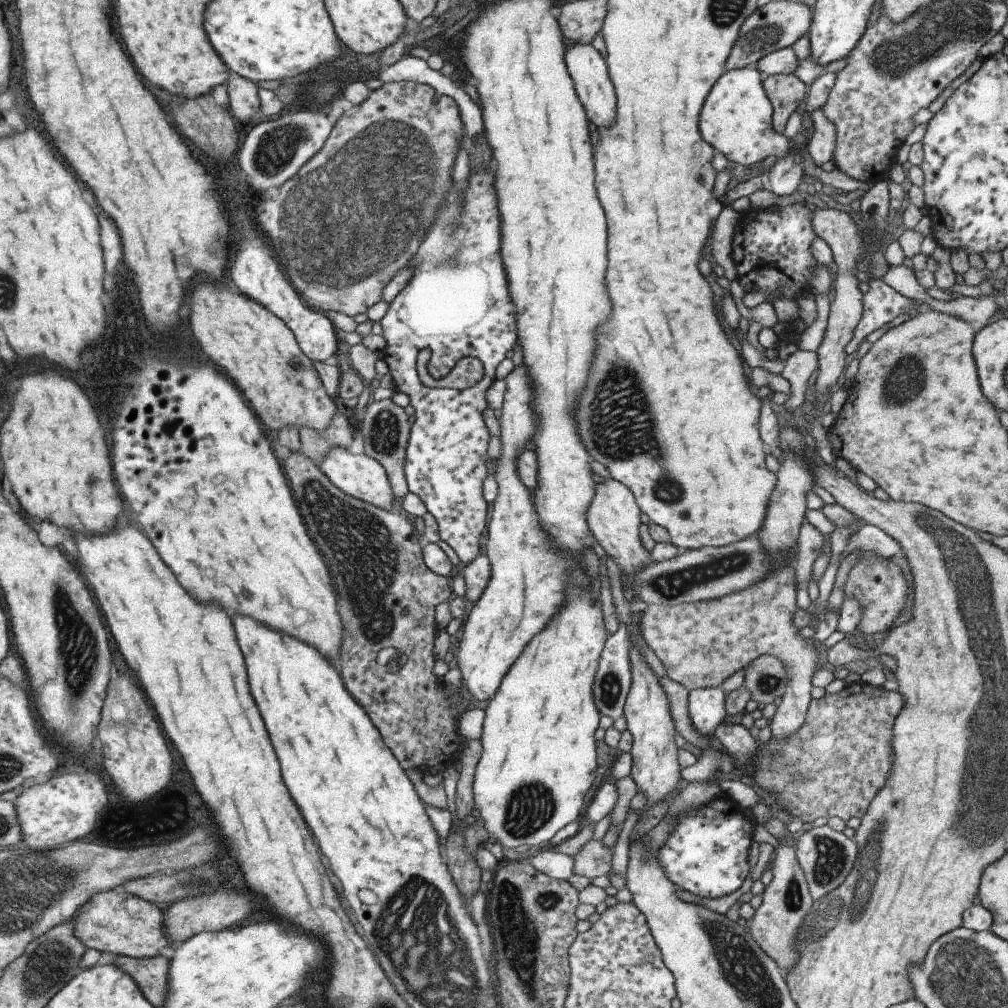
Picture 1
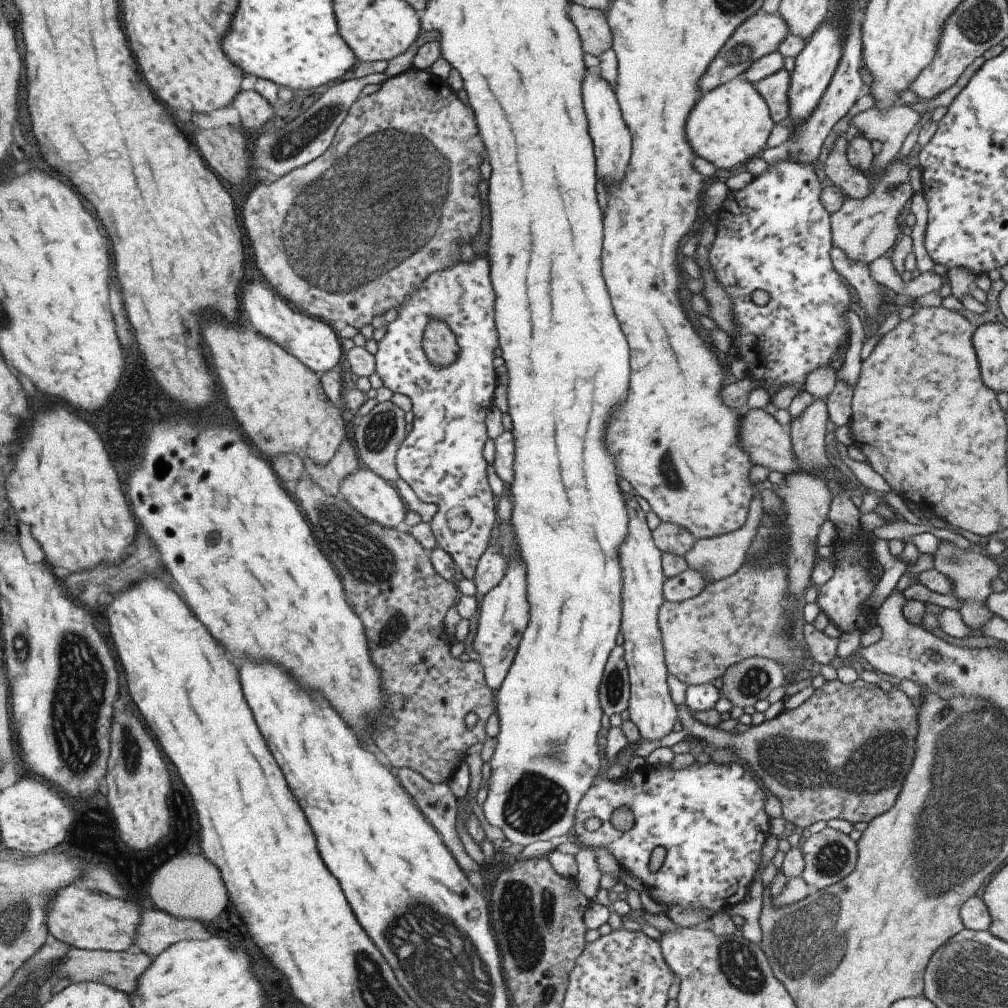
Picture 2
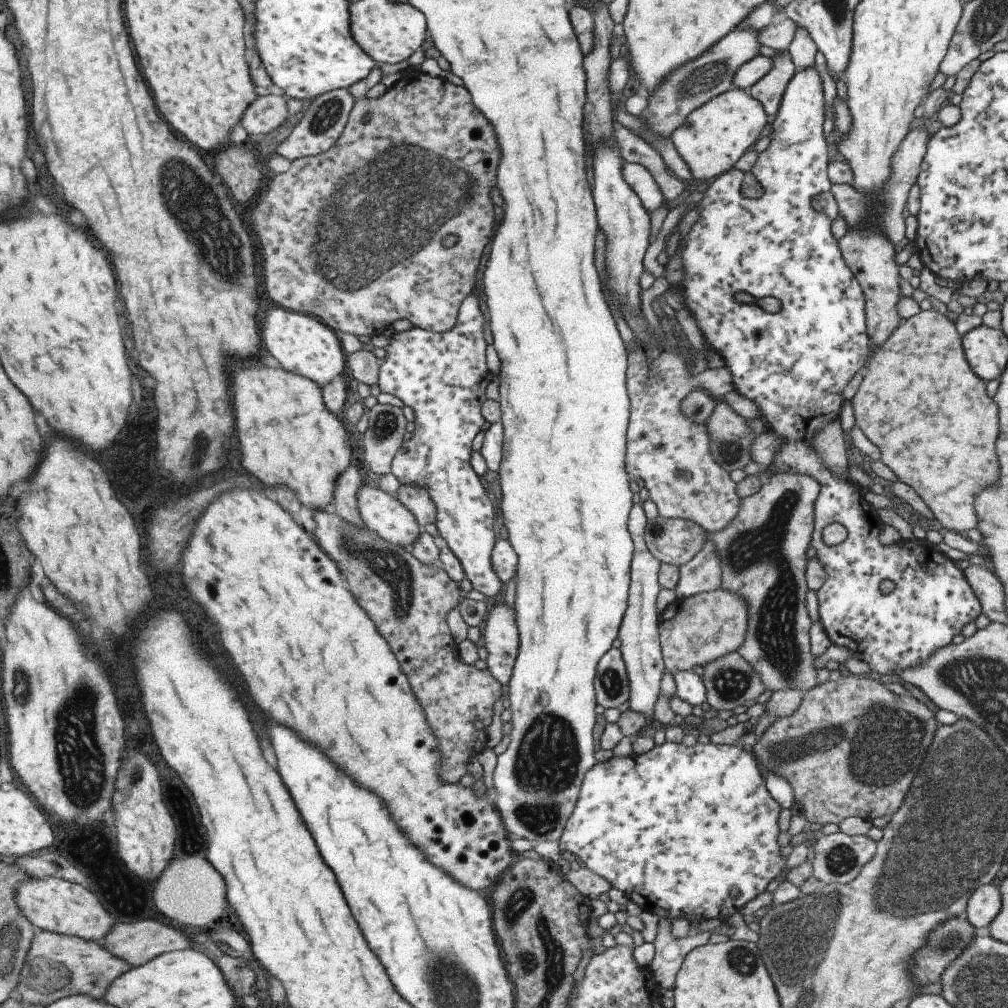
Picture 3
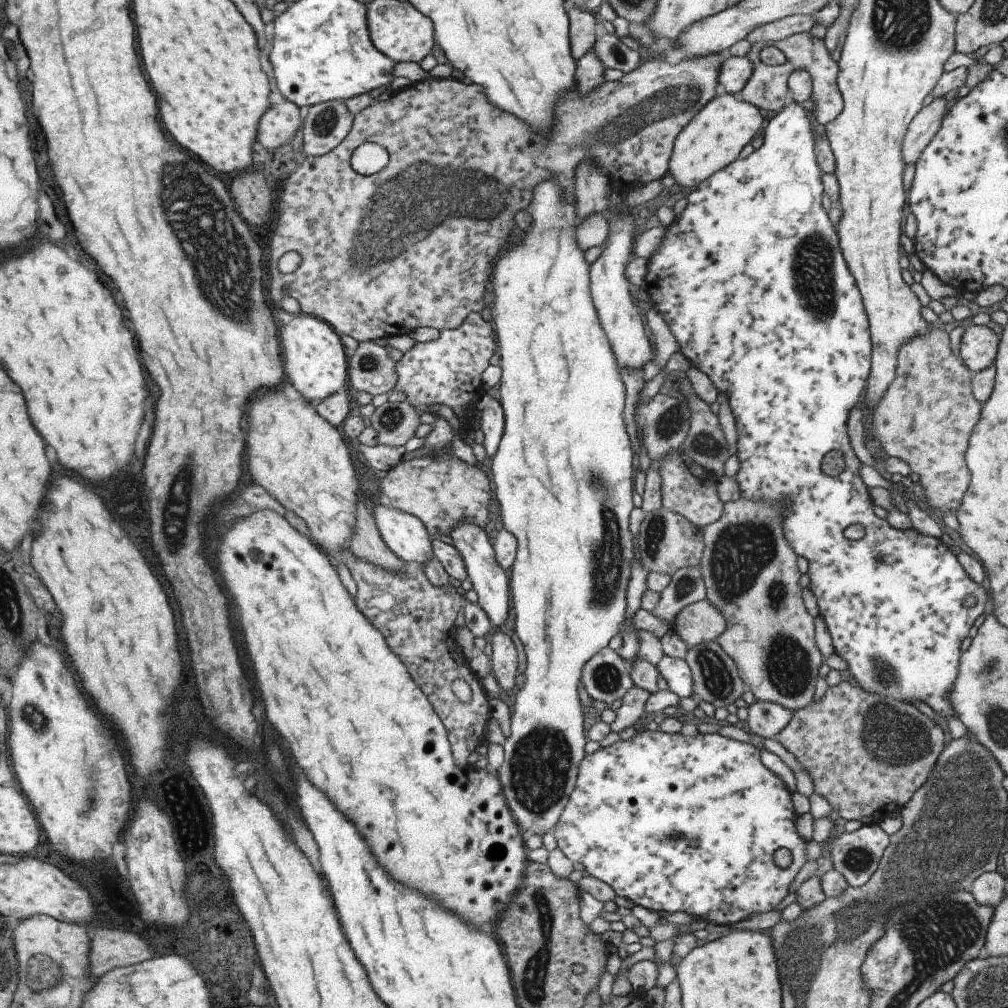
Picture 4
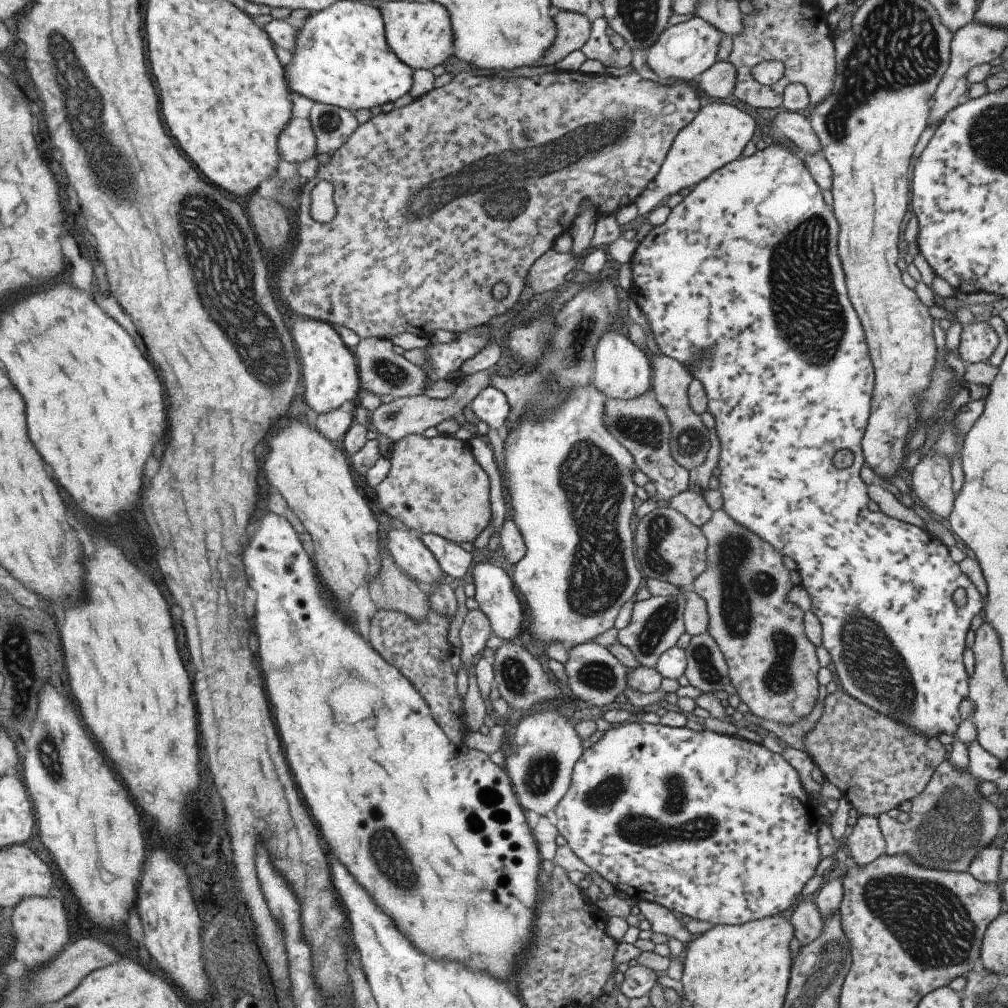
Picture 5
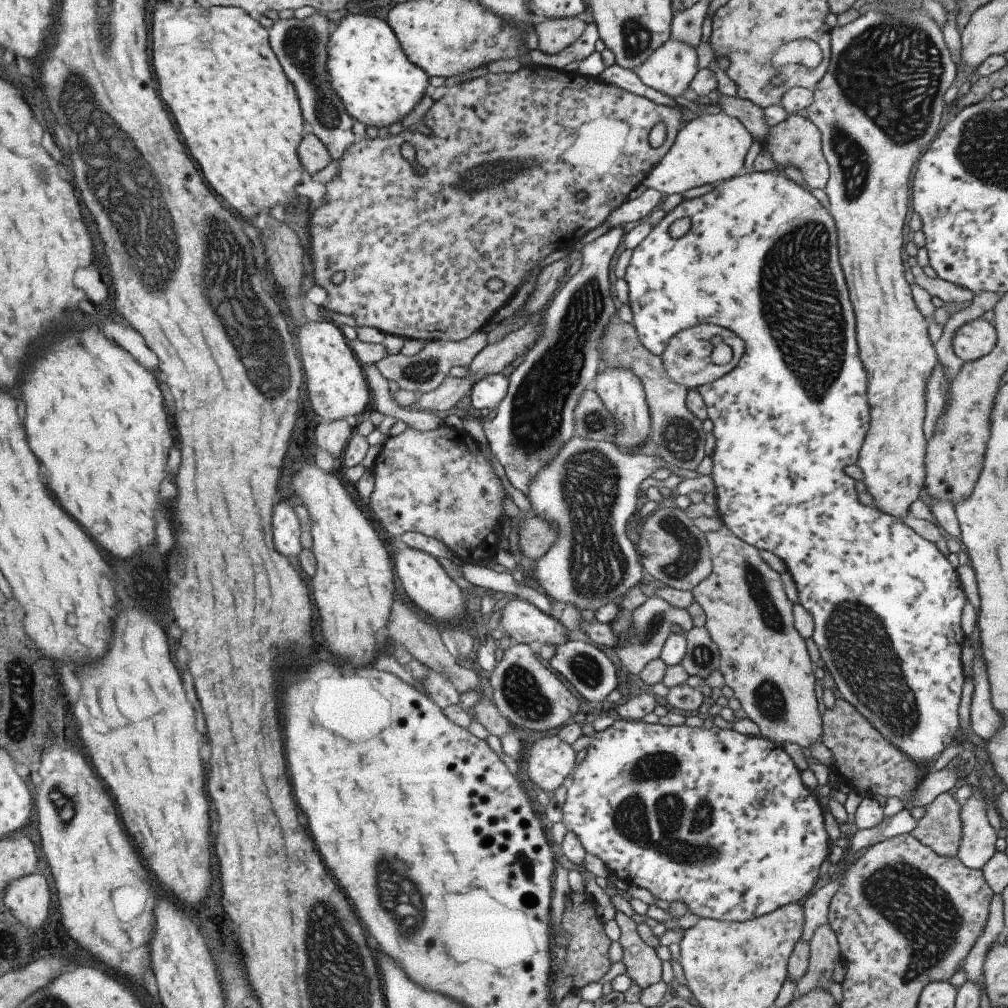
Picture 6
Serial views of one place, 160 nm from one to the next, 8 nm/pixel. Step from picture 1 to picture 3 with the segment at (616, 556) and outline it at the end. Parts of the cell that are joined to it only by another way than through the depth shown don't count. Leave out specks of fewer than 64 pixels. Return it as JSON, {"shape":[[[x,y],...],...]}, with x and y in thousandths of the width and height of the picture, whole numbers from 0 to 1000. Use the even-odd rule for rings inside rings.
{"shape":[[[627,500],[622,515],[628,548],[625,556],[625,576],[623,579],[622,601],[618,608],[612,633],[614,647],[621,665],[623,675],[624,703],[636,707],[642,716],[647,714],[648,699],[654,688],[654,675],[660,667],[655,648],[653,634],[653,609],[650,605],[650,593],[656,584],[653,578],[653,563],[655,558],[644,550],[638,531],[641,512],[635,500]]]}

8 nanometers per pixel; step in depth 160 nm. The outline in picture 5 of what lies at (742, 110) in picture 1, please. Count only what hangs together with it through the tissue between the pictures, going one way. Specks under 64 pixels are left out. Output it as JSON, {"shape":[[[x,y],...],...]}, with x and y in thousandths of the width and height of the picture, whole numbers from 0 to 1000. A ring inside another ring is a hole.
{"shape":[[[704,102],[694,106],[686,121],[683,121],[666,140],[664,149],[647,177],[650,187],[640,188],[629,197],[633,214],[642,213],[660,194],[669,193],[676,187],[700,178],[708,169],[735,156],[735,151],[743,139],[750,138],[751,123],[747,117],[723,103]]]}

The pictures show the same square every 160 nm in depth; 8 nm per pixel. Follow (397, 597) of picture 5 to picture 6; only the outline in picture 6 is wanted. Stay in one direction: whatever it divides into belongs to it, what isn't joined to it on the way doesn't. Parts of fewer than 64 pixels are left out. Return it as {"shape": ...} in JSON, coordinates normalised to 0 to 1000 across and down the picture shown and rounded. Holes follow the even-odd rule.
{"shape":[[[390,593],[390,599],[386,603],[386,615],[382,617],[385,632],[390,635],[393,641],[402,643],[406,649],[410,650],[414,657],[418,657],[426,666],[434,669],[441,669],[441,673],[449,679],[449,683],[455,690],[467,683],[477,683],[476,671],[469,665],[463,665],[459,661],[455,661],[450,653],[444,650],[441,641],[436,633],[436,626],[428,619],[424,619],[420,615],[416,615],[416,611],[412,607],[408,607],[404,601],[407,599],[398,598],[394,593]]]}

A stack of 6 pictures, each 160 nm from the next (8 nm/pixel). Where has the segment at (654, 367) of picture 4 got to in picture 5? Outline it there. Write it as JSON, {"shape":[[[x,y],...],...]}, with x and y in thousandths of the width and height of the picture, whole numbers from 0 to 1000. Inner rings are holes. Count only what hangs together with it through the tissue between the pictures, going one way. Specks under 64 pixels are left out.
{"shape":[[[642,388],[639,392],[623,398],[602,396],[597,399],[598,423],[604,431],[618,441],[629,454],[629,460],[647,478],[651,491],[647,496],[665,496],[671,490],[682,486],[683,467],[678,466],[665,451],[663,437],[665,423],[659,407],[651,400],[649,393]]]}

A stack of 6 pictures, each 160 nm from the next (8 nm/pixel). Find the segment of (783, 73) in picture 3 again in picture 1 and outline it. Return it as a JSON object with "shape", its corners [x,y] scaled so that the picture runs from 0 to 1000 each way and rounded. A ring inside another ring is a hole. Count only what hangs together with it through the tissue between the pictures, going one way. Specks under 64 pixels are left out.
{"shape":[[[762,74],[756,80],[756,86],[766,105],[766,124],[772,131],[776,132],[779,120],[785,111],[791,109],[797,95],[801,90],[795,80],[788,74]]]}

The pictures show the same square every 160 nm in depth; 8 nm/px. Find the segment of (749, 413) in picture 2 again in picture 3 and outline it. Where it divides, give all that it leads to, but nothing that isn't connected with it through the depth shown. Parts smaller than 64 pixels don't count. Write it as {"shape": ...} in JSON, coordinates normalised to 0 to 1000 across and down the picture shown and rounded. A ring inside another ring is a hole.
{"shape":[[[716,398],[707,405],[698,424],[703,433],[704,453],[722,469],[745,456],[742,446],[748,434],[743,431],[741,418]]]}

